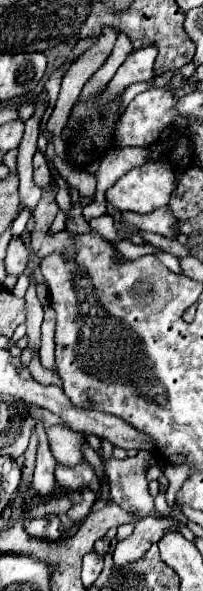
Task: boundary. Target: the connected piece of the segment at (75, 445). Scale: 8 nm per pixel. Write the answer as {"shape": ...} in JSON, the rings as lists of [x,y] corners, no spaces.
{"shape":[[[51,426],[51,428],[47,428],[47,436],[49,436],[51,450],[53,450],[53,456],[55,456],[57,464],[73,466],[73,464],[83,460],[81,444],[85,440],[83,440],[81,434],[73,432],[73,430],[67,430],[63,426]]]}

